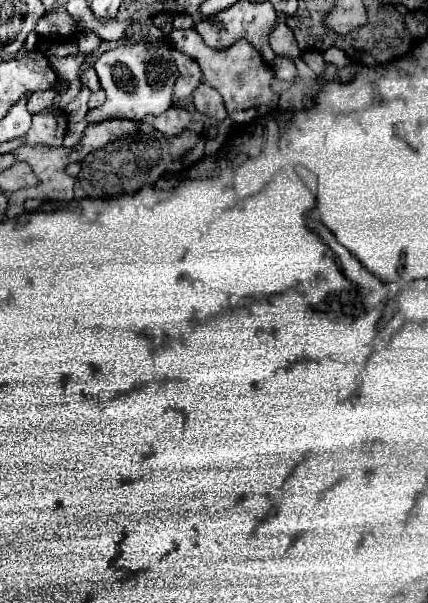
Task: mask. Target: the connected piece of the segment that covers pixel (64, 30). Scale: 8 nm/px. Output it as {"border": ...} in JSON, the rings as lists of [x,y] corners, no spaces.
{"border":[[[56,6],[52,12],[40,18],[36,32],[50,40],[64,40],[76,32],[76,20],[66,12],[64,6]]]}

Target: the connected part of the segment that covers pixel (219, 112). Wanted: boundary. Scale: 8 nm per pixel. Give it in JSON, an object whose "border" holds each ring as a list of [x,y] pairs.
{"border":[[[200,84],[194,92],[194,108],[196,112],[200,114],[208,114],[210,118],[216,118],[218,122],[226,120],[226,108],[224,108],[224,100],[222,96],[218,94],[218,90],[206,86],[206,84]]]}

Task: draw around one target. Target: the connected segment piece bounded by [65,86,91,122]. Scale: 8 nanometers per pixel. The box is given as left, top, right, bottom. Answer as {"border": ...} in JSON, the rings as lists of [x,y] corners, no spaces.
{"border":[[[82,86],[79,94],[65,109],[65,114],[69,121],[79,122],[85,118],[89,110],[88,97],[90,97],[90,95],[91,91],[85,86]]]}

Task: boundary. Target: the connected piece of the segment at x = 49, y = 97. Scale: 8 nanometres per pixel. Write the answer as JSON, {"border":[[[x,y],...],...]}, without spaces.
{"border":[[[50,88],[50,90],[46,90],[46,92],[34,92],[34,94],[30,94],[28,110],[30,110],[32,114],[38,114],[38,110],[50,108],[54,96],[56,96],[56,90],[54,90],[54,88]]]}

